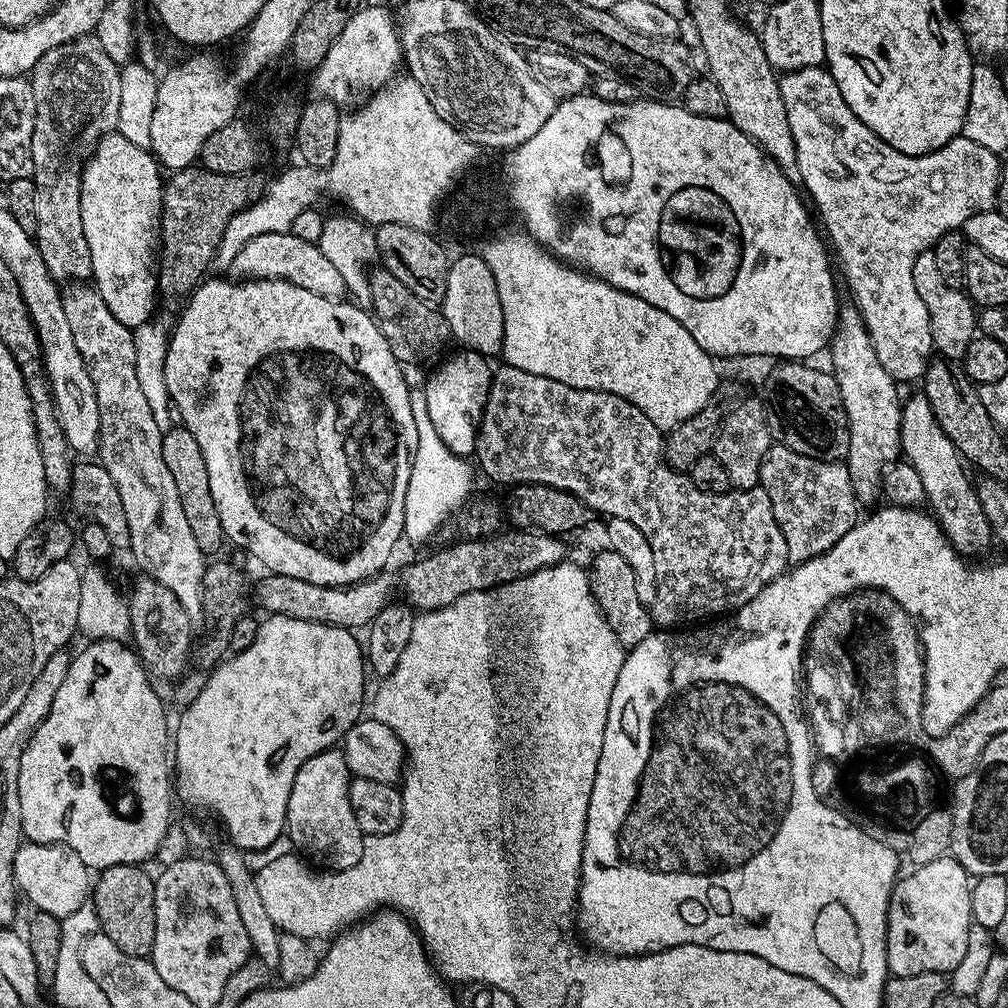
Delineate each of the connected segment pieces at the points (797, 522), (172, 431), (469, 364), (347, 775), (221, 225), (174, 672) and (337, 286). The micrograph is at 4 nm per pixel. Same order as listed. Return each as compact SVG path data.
M773 443L762 462L759 485L769 494L774 518L786 538L789 565L805 564L810 558L832 551L858 523L858 501L847 463L810 458L784 444Z
M183 426L167 429L162 438L162 459L174 477L178 499L182 501L182 510L186 514L186 523L198 541L198 546L205 554L216 554L212 552L225 547L226 537L222 530L222 518L218 518L218 506L214 506L214 494L210 494L210 474L206 474L206 458L202 458L202 449L194 439L194 434L190 434L190 430Z
M459 350L423 385L426 394L426 410L430 410L430 422L438 430L438 438L454 450L454 454L468 458L476 451L476 438L480 431L480 420L488 401L492 385L493 365L476 352Z
M335 747L311 756L294 778L284 819L286 836L292 839L297 853L305 852L321 869L341 872L362 858L366 837L358 826L358 818L354 818L354 806L350 806L348 797L353 779L343 751Z
M203 166L182 168L169 176L164 186L164 209L160 211L158 288L161 293L191 294L205 279L208 264L210 268L215 261L230 218L260 199L262 183L256 174L227 176L208 172Z
M143 574L137 577L132 596L127 597L132 627L130 640L134 651L140 657L140 663L153 677L176 680L187 670L188 664L190 668L190 657L194 652L194 622L188 617L186 610L182 610L182 602L178 602L178 598L174 598L174 594L166 590L162 582Z
M291 231L262 234L253 241L246 242L246 246L242 246L242 250L238 250L238 254L232 259L230 272L236 280L285 280L327 300L341 299L346 292L342 275L322 254L319 245L306 242L306 238L298 238Z

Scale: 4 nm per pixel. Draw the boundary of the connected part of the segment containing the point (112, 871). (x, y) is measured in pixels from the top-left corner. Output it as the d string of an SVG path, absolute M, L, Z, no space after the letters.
M115 864L109 868L103 869L99 873L100 876L95 877L94 887L90 892L90 904L94 909L98 922L100 923L99 931L103 932L106 938L110 938L110 942L114 942L114 946L118 946L118 950L122 950L131 956L151 957L152 947L154 946L154 886L155 879L144 873L145 869L138 864Z

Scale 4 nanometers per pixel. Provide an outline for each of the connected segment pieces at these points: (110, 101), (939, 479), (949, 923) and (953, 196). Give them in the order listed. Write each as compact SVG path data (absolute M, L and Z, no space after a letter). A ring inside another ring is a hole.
M95 35L79 36L78 39L66 42L62 46L54 46L54 50L46 50L46 54L42 54L42 58L38 58L38 62L32 67L30 79L36 103L36 121L32 139L34 174L31 178L36 186L34 239L42 254L42 262L46 262L52 277L58 282L84 282L91 277L92 263L90 246L86 246L86 234L82 232L80 175L84 173L84 165L87 164L88 157L96 149L96 143L108 133L116 131L118 106L122 103L120 68L109 58L106 50L102 50Z
M917 394L903 401L900 409L900 445L903 459L912 464L914 470L918 470L927 507L934 513L944 531L944 537L951 542L953 548L961 556L973 558L972 556L982 555L988 547L993 547L992 527L982 510L977 485L974 480L972 484L968 477L969 469L964 457L954 446L954 442L946 438L946 430L938 426L927 396Z
M951 854L911 870L909 876L901 875L897 879L888 903L886 954L889 973L892 976L917 976L927 972L951 974L966 954L966 934L970 934L973 924L970 910L973 881Z
M817 66L815 68L803 68L797 72L785 72L779 77L779 81L782 102L786 106L786 118L790 122L790 134L794 134L794 146L798 154L799 181L812 195L817 208L820 210L820 216L818 212L819 223L822 228L822 223L824 223L825 229L823 228L823 231L826 236L826 231L828 231L829 237L827 236L827 239L830 241L831 249L834 251L835 257L837 254L840 258L840 264L844 267L844 276L848 279L849 290L852 291L853 297L851 296L851 299L854 301L857 310L862 314L864 325L870 334L870 342L878 354L878 362L882 362L886 374L890 374L893 380L897 382L903 382L903 380L919 381L933 359L934 345L932 343L930 314L926 314L926 302L922 302L922 298L918 298L918 290L914 290L914 262L918 258L918 254L929 251L946 233L963 229L966 218L970 218L979 212L990 212L995 209L996 191L1002 175L1002 169L1000 169L1001 157L995 152L986 150L986 146L978 146L978 142L970 142L970 138L966 138L962 134L955 136L946 147L940 148L936 152L931 152L925 156L907 156L898 150L894 150L886 142L882 142L882 138L875 136L857 118L854 110L850 110L850 106L846 106L846 102L842 98L842 90L838 90L838 86L831 74L828 73L827 67Z

